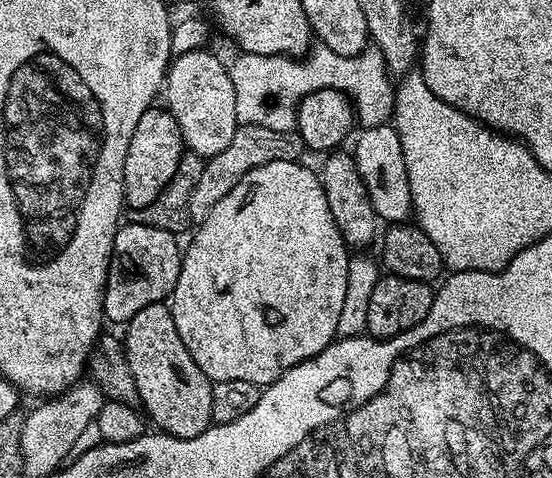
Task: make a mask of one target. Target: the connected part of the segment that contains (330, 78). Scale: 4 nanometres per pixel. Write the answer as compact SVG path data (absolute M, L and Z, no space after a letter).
M320 45L309 49L304 59L252 53L241 53L238 56L229 67L235 89L238 124L292 132L300 99L313 91L327 89L341 90L350 97L355 108L356 122L362 128L388 124L394 116L395 85L385 67L384 56L374 47L363 49L356 56L338 55Z

